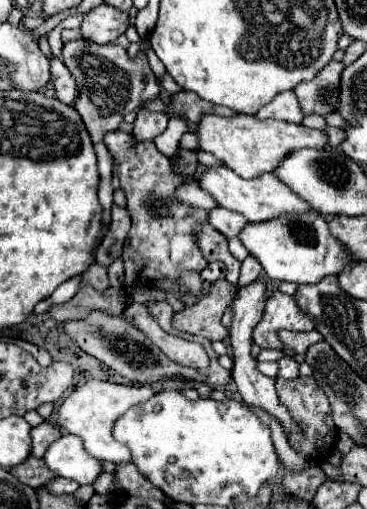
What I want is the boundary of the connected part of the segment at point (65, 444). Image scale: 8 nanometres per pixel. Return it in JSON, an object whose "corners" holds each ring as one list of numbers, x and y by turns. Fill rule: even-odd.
{"corners":[[63,435,49,445,43,455,45,465,59,477,77,481,79,485,89,485,101,473,101,461,91,457,79,437]]}

